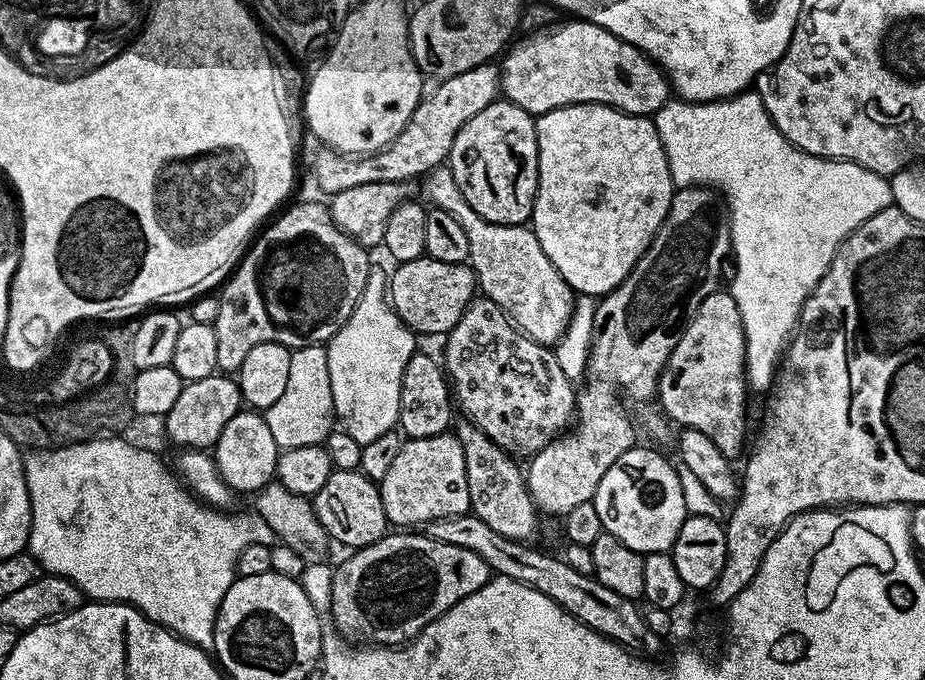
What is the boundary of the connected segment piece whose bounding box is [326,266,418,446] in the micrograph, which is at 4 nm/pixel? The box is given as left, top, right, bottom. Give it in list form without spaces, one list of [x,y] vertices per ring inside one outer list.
[[[376,266],[369,267],[368,277],[366,278],[366,286],[362,290],[362,294],[358,298],[358,302],[354,306],[354,310],[350,314],[350,318],[345,322],[339,330],[328,341],[326,347],[328,350],[328,361],[330,362],[330,390],[334,390],[334,410],[336,411],[336,420],[339,427],[343,431],[350,434],[350,438],[354,438],[354,442],[358,442],[361,446],[374,442],[378,438],[382,438],[382,434],[393,431],[397,427],[400,419],[400,379],[406,370],[406,362],[410,362],[413,352],[417,351],[417,337],[411,328],[406,327],[402,322],[402,318],[398,318],[398,314],[392,309],[392,301],[388,298],[388,281],[389,273],[383,272]]]

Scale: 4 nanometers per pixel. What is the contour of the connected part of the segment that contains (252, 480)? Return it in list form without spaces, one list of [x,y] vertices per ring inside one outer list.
[[[242,410],[234,418],[230,418],[214,449],[216,471],[236,494],[240,492],[256,494],[261,488],[273,483],[277,455],[274,434],[270,434],[270,426],[266,426],[263,415],[256,410]]]

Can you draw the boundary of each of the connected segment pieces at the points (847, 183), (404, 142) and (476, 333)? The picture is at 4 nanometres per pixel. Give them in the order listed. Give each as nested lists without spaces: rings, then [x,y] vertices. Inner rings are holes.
[[[739,92],[729,100],[694,104],[691,100],[669,99],[657,110],[654,123],[662,150],[677,189],[703,186],[722,194],[732,231],[731,255],[736,256],[736,273],[730,291],[738,302],[746,334],[746,383],[753,393],[767,393],[778,376],[782,353],[788,347],[806,298],[826,274],[834,254],[851,232],[874,214],[892,204],[892,185],[887,179],[849,160],[827,160],[796,148],[774,126],[760,93]]]
[[[492,62],[480,64],[474,70],[466,70],[466,74],[454,74],[449,80],[441,80],[435,86],[437,88],[429,96],[427,93],[421,99],[398,138],[394,138],[388,147],[381,148],[379,152],[345,156],[327,146],[321,147],[312,164],[317,186],[327,194],[335,194],[354,186],[366,186],[366,182],[412,182],[415,176],[427,177],[428,173],[447,161],[454,138],[458,138],[458,130],[462,130],[462,126],[466,126],[474,114],[482,114],[482,110],[486,110],[486,106],[493,104],[501,95],[500,69]]]
[[[473,300],[462,318],[458,318],[458,326],[454,326],[446,334],[444,342],[444,364],[448,367],[448,376],[452,379],[452,388],[456,391],[456,400],[460,403],[461,410],[468,415],[465,417],[471,423],[478,425],[482,434],[486,434],[486,438],[502,446],[502,450],[506,450],[509,456],[535,456],[551,440],[561,435],[571,420],[573,423],[576,416],[577,389],[562,370],[562,366],[558,366],[555,351],[551,347],[534,342],[525,332],[521,332],[492,300]],[[472,354],[476,362],[470,360]]]

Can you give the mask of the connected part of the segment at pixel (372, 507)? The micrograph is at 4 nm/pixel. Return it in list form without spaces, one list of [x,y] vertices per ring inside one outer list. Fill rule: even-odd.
[[[334,470],[330,478],[326,478],[322,490],[318,490],[311,506],[324,528],[325,537],[332,539],[333,536],[338,543],[345,544],[348,550],[365,548],[389,535],[390,525],[386,510],[382,510],[380,485],[359,470]]]

